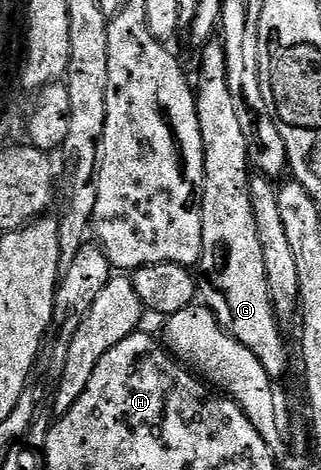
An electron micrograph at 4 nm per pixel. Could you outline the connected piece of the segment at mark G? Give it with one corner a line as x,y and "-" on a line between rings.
207,44
202,47
203,55
199,58
199,83
194,83
195,107
197,108
197,120
201,124
201,140
203,141
203,151
205,152
205,176
203,177
203,257
201,259
201,298
207,309
212,310
215,318
227,333
235,337
257,360
261,360
261,368
273,380
279,380
279,377
287,370
287,346
283,343
283,334
279,331
281,319
275,312
275,306
271,303
269,296
269,284
265,276
265,256
261,256
261,240
257,240
257,220
253,220
253,204
251,203
251,179
252,171
249,169
249,159
247,157
247,133
245,128
241,128
241,120
237,116
237,108
233,108
233,96
229,93
229,80
227,79
227,65
225,64
225,52
222,45

